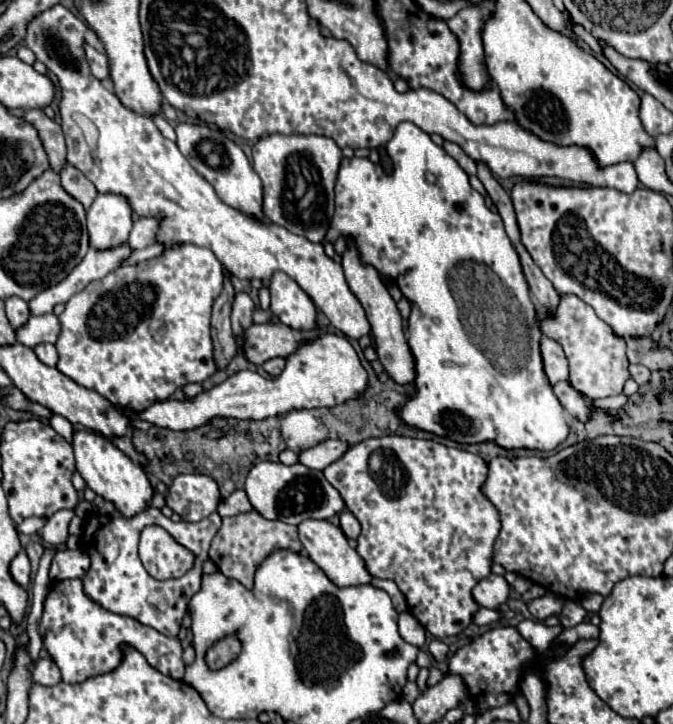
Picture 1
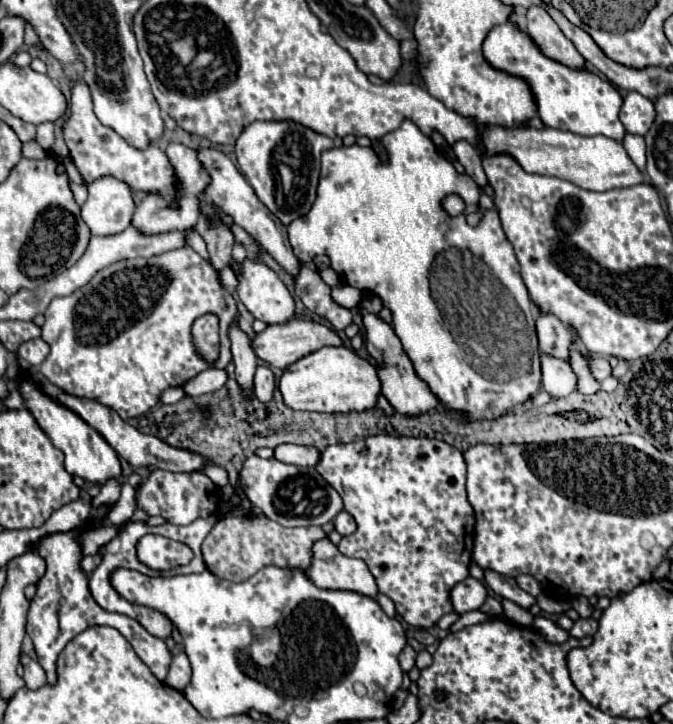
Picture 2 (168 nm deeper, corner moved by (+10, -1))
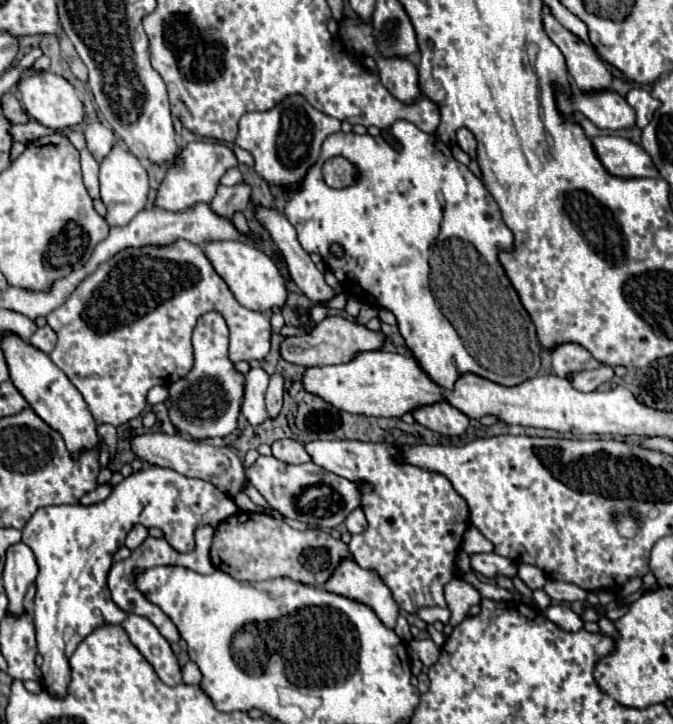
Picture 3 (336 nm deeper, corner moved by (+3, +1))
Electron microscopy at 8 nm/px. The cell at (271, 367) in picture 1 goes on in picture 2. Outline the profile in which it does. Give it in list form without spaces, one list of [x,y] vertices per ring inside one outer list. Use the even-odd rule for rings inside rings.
[[[257,366],[255,372],[255,394],[261,402],[269,402],[275,390],[275,376],[269,366]]]

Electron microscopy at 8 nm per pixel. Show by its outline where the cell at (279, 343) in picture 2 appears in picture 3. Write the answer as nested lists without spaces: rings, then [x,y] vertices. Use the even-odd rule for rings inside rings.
[[[328,316],[324,318],[310,334],[302,336],[290,336],[282,342],[280,354],[284,360],[300,366],[328,366],[328,364],[344,364],[356,358],[360,352],[370,352],[370,350],[380,350],[384,346],[384,334],[378,330],[368,330],[364,324],[346,320],[342,316]]]

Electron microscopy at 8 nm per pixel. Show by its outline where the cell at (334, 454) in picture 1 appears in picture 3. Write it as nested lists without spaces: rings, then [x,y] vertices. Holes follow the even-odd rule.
[[[276,440],[272,444],[272,456],[286,462],[286,464],[302,464],[308,462],[310,456],[308,452],[304,452],[304,446],[296,440]]]

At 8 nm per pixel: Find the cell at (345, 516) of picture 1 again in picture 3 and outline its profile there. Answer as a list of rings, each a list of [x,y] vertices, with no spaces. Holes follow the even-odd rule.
[[[356,508],[356,510],[350,512],[350,516],[346,518],[346,528],[348,528],[350,534],[360,534],[360,532],[366,530],[366,526],[368,526],[368,522],[366,522],[366,516],[364,516],[362,508]]]

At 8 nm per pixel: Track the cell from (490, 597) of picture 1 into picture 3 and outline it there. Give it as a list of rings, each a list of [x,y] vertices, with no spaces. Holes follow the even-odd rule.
[[[454,578],[444,586],[444,598],[448,602],[448,610],[452,612],[448,624],[456,626],[468,616],[468,608],[478,604],[482,596],[474,586],[464,582],[462,578]]]

